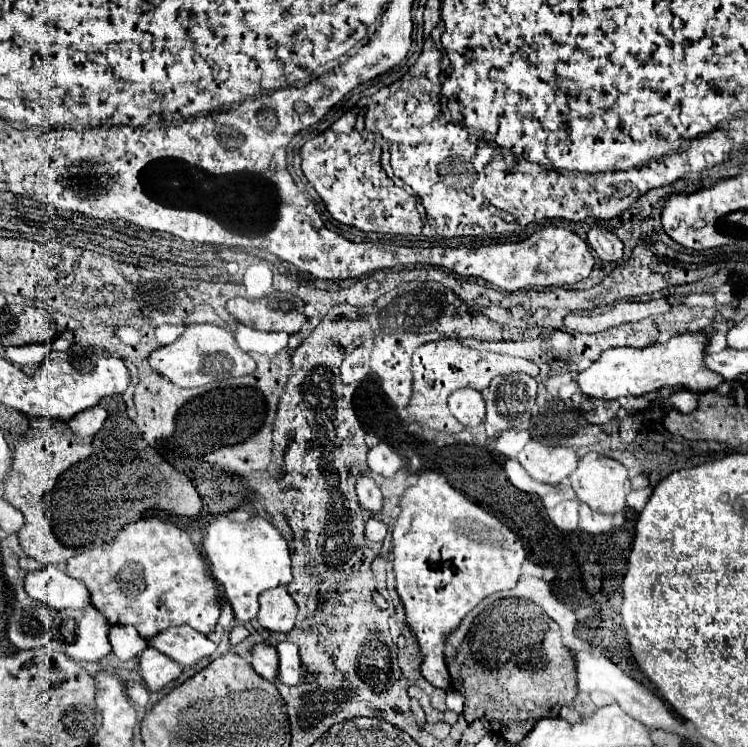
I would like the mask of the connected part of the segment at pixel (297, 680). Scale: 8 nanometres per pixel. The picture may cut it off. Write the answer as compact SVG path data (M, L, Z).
M279 642L277 646L279 656L279 670L277 680L287 686L297 686L303 682L303 666L299 662L299 652L293 642Z

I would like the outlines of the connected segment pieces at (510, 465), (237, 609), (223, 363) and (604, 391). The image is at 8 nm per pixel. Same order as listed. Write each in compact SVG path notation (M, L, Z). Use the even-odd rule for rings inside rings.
M505 458L503 468L505 468L505 474L507 474L509 482L513 486L517 486L519 490L523 490L523 492L531 492L531 494L537 494L537 496L545 496L549 492L557 492L559 490L559 486L547 486L547 484L535 482L515 458Z
M251 516L247 522L219 518L209 524L203 536L203 552L211 564L213 578L225 588L235 618L249 622L259 612L259 594L269 588L287 586L291 576L291 554L283 534L263 516Z
M191 324L185 332L169 346L161 346L149 356L149 364L161 376L167 376L179 388L197 388L229 376L253 374L255 360L239 348L233 334L221 326L213 324Z
M683 332L667 342L657 342L647 348L611 348L601 354L597 362L579 374L577 382L585 396L615 400L621 396L643 396L661 388L683 388L695 392L707 392L719 386L723 378L705 366L705 348L709 346L709 334Z

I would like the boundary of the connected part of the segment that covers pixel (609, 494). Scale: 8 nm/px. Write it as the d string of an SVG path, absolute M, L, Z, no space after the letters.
M589 452L579 460L577 470L569 476L569 482L579 496L581 502L585 502L589 508L597 512L607 512L607 514L617 514L625 510L625 488L627 488L627 468L619 464L613 458L607 458L597 452Z

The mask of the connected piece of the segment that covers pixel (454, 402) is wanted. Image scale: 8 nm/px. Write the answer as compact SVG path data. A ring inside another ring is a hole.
M459 388L449 396L449 410L463 426L477 426L485 420L485 400L479 390Z

